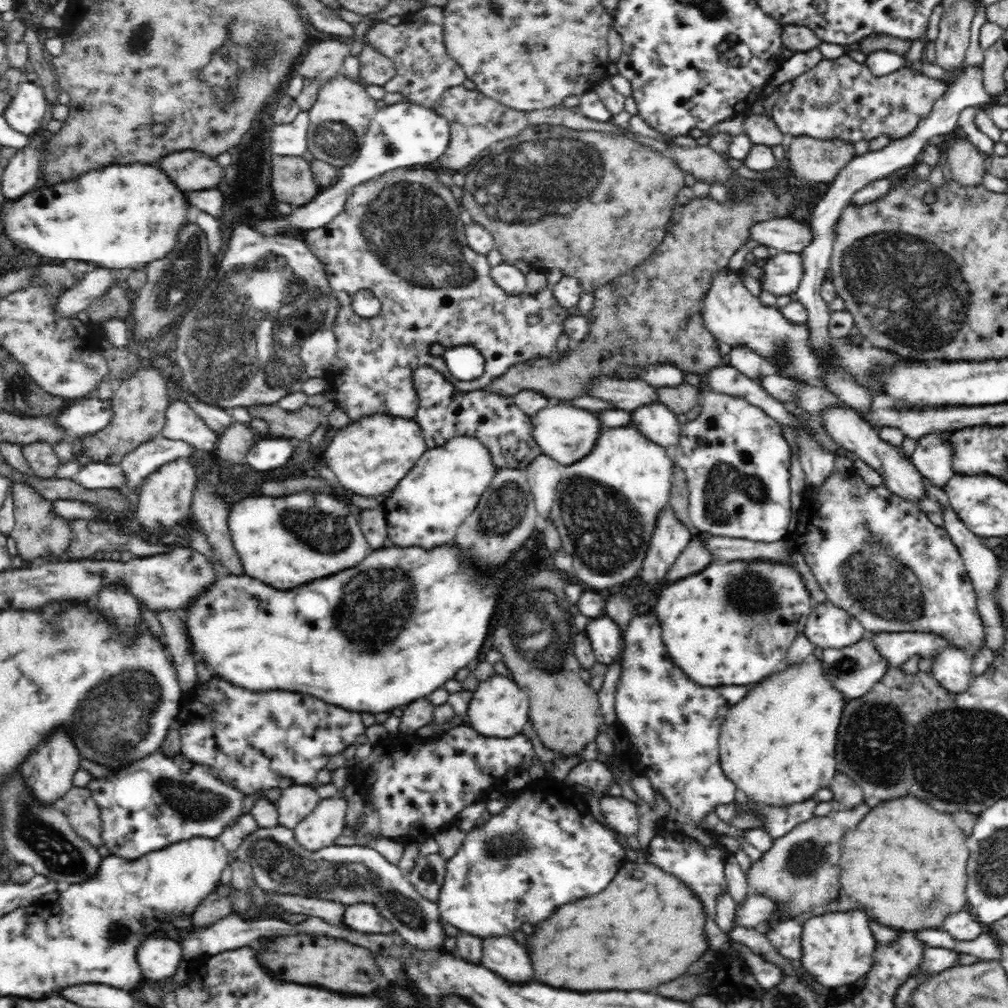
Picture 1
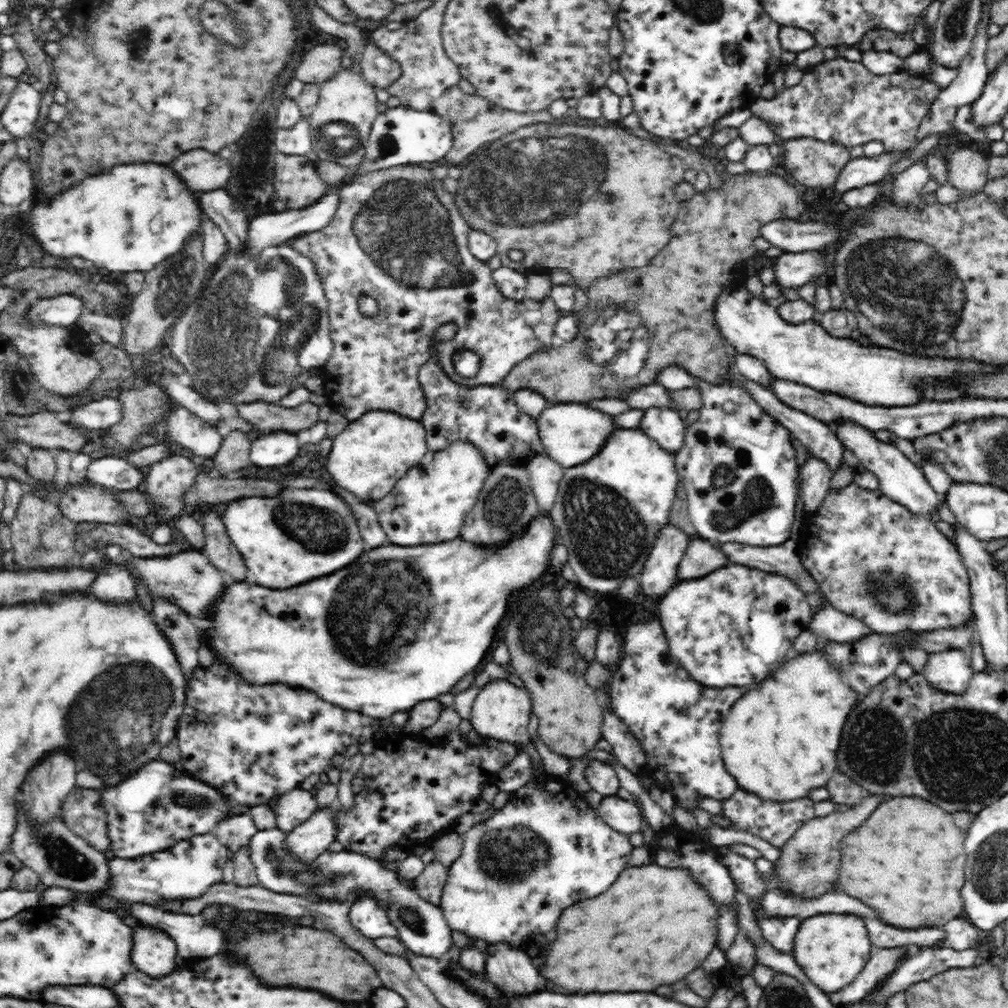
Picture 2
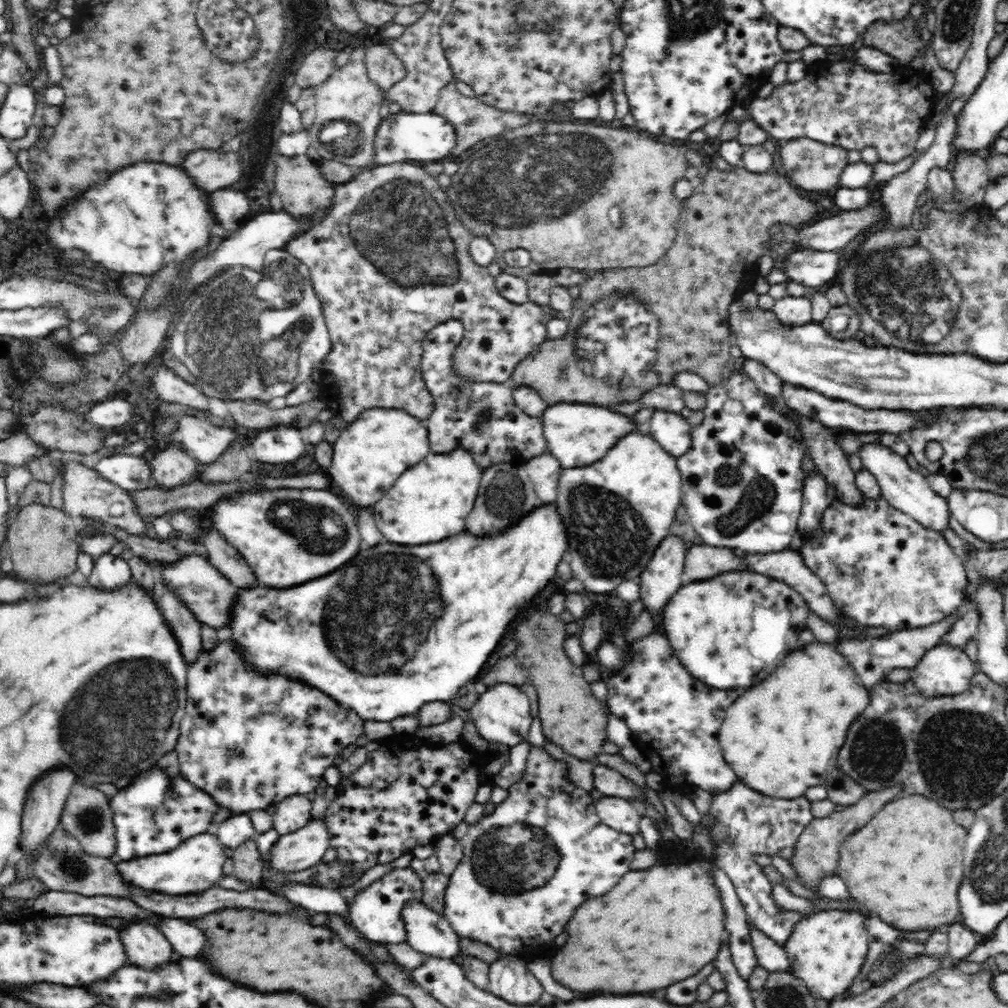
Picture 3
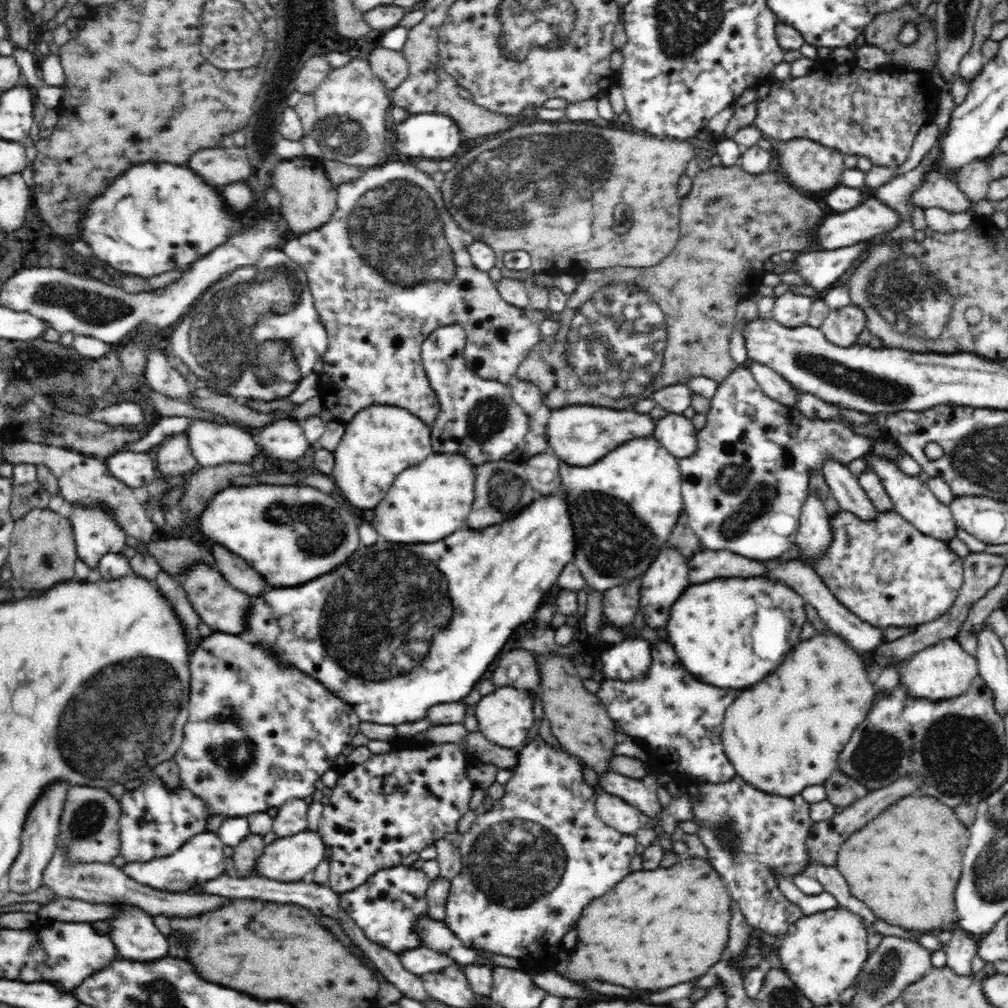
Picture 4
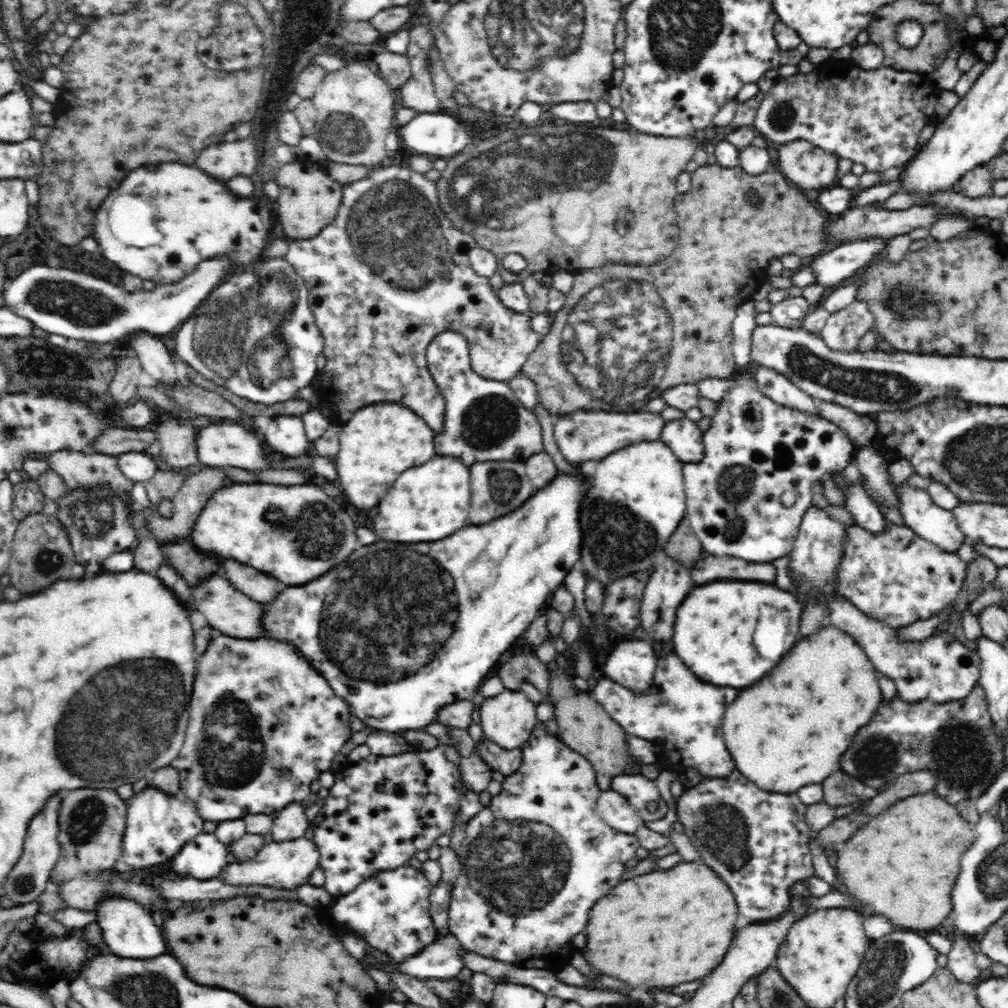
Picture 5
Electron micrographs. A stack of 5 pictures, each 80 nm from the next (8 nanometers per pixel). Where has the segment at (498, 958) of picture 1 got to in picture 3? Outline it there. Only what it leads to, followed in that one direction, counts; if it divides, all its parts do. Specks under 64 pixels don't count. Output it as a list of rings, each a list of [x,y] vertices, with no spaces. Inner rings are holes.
[[[503,955],[489,964],[487,991],[516,1006],[530,1006],[530,1002],[538,1002],[544,992],[542,984],[532,976],[532,972],[528,972],[520,957]]]

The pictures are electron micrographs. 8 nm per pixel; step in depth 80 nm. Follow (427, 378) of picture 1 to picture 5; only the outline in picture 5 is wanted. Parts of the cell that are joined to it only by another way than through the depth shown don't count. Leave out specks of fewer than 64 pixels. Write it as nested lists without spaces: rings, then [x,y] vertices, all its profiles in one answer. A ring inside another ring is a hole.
[[[446,330],[436,335],[436,338],[428,346],[426,360],[437,392],[443,394],[445,401],[446,422],[434,439],[436,452],[440,456],[456,457],[470,466],[486,461],[524,462],[534,454],[545,452],[542,428],[535,414],[516,398],[507,382],[482,378],[472,370],[468,342],[462,333]]]

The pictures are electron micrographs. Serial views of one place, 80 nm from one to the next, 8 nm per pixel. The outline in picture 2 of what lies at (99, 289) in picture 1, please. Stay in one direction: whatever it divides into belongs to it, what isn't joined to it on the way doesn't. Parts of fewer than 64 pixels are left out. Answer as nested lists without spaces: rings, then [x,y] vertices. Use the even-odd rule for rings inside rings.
[[[73,295],[38,300],[28,312],[28,318],[38,327],[70,326],[85,311],[82,302]]]

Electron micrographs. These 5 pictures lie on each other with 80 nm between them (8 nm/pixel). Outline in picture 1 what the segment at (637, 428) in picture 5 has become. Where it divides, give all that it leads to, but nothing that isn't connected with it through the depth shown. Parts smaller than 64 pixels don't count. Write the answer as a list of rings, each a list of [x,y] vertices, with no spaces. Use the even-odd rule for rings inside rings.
[[[566,402],[551,408],[543,408],[538,415],[530,418],[531,436],[541,446],[543,454],[550,456],[565,467],[585,457],[593,449],[599,434],[606,428],[598,414]]]

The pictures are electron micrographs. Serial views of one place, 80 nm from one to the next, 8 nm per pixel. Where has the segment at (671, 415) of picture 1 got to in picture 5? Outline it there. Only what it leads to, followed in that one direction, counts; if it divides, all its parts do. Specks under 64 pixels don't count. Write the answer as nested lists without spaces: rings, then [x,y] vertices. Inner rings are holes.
[[[687,418],[666,421],[661,432],[661,441],[665,442],[683,463],[694,463],[702,460],[705,446],[702,442],[702,431],[696,423]]]

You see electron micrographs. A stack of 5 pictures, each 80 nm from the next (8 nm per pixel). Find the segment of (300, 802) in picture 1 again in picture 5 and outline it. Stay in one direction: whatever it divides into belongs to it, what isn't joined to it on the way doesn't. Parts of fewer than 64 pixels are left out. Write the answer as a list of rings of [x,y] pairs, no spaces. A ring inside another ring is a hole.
[[[291,803],[279,810],[271,829],[273,840],[284,842],[303,837],[309,829],[310,821],[300,804]]]

